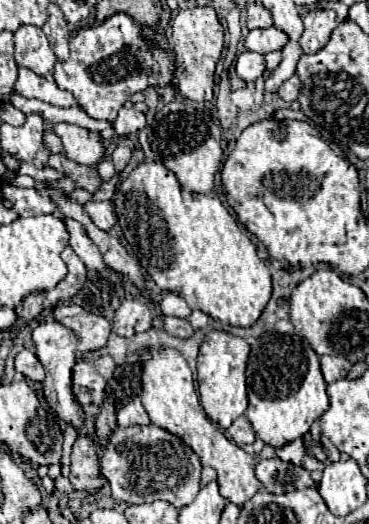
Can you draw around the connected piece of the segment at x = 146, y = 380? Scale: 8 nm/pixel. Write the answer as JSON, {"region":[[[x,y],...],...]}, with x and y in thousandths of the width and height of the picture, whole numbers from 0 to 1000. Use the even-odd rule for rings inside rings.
{"region":[[[453,664],[431,668],[431,683],[415,683],[404,672],[382,672],[377,687],[388,691],[382,767],[409,798],[409,809],[485,832],[507,851],[518,851],[550,889],[583,893],[599,947],[642,966],[659,966],[707,931],[707,920],[691,908],[696,882],[680,866],[653,859],[637,844],[615,840],[604,824],[593,824],[593,817],[566,805],[550,775],[539,771],[501,683],[480,668]]]}

